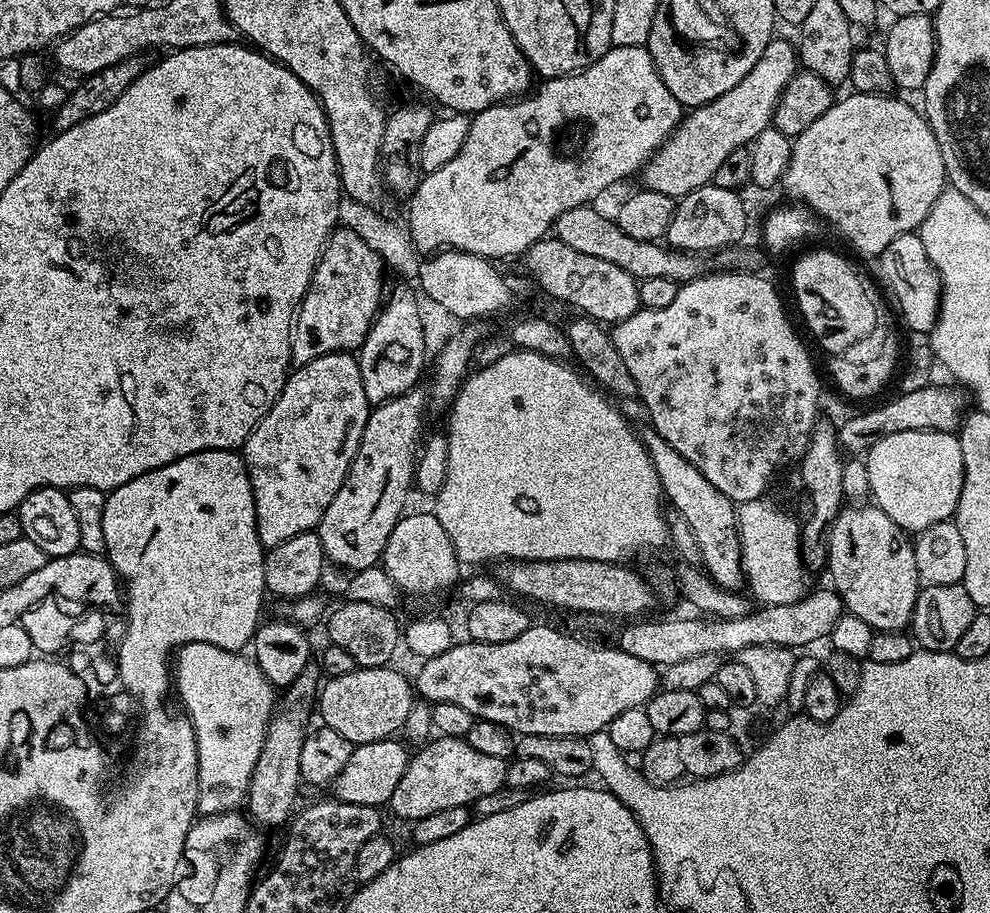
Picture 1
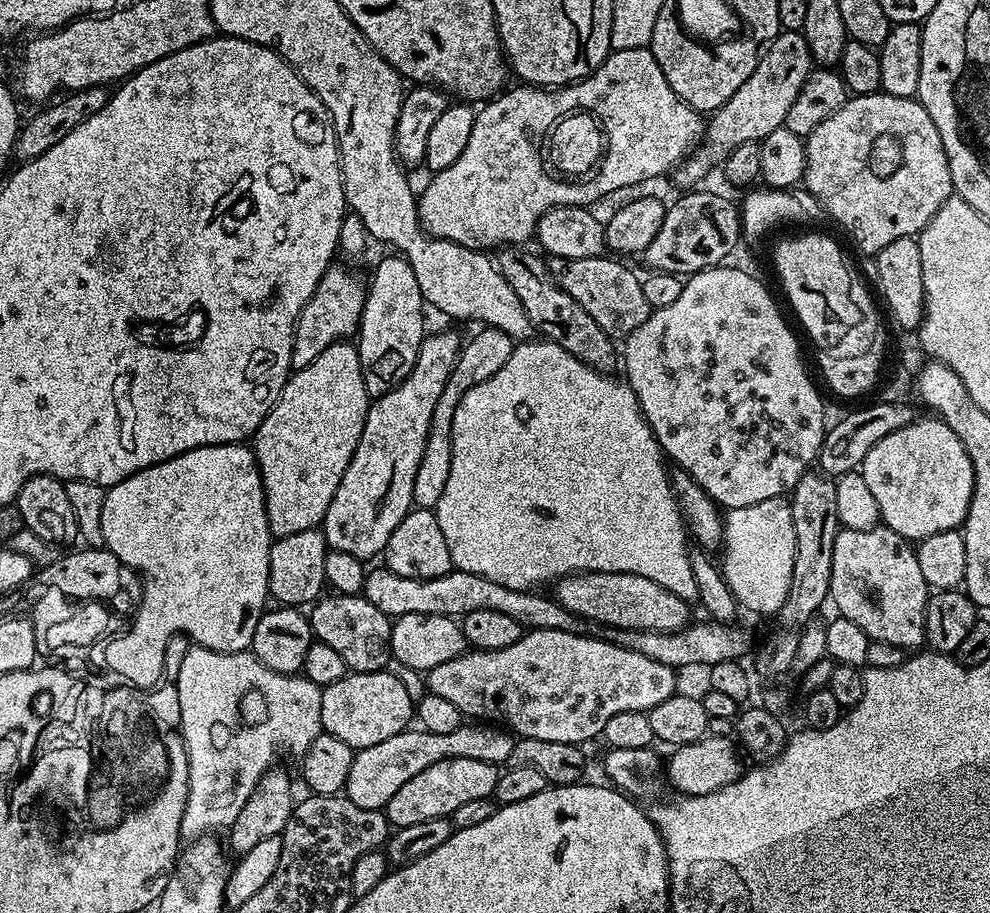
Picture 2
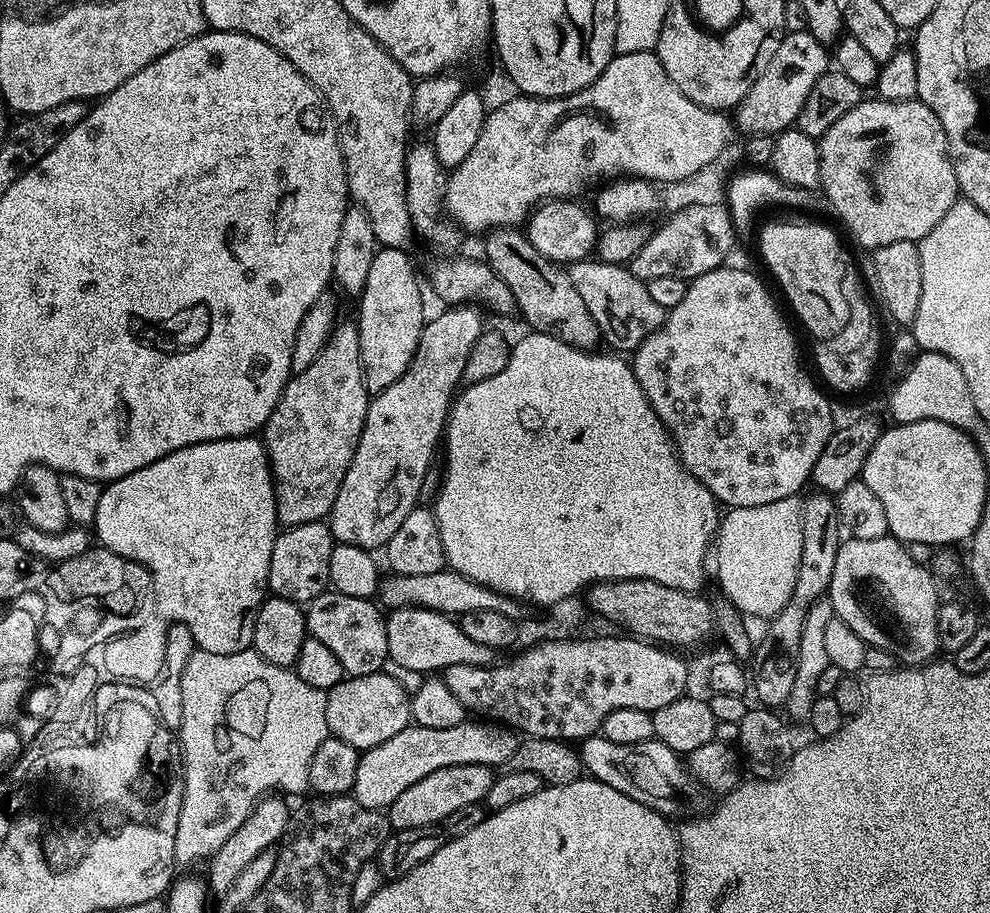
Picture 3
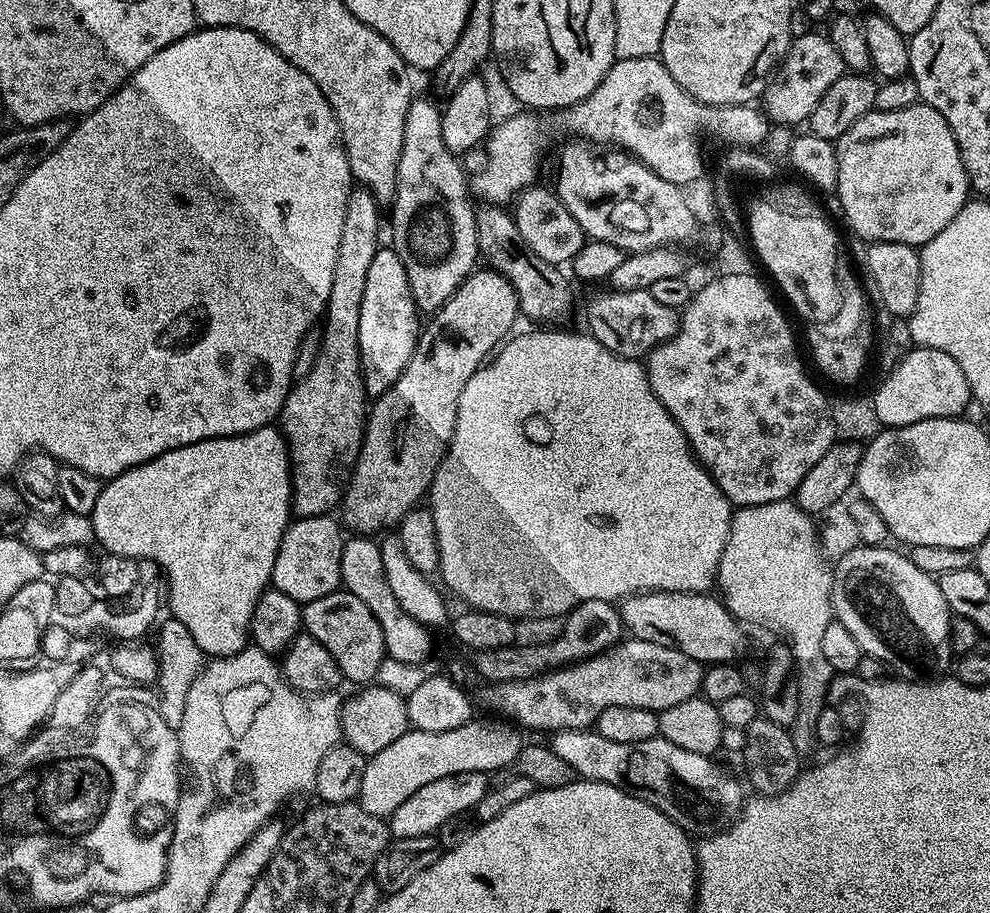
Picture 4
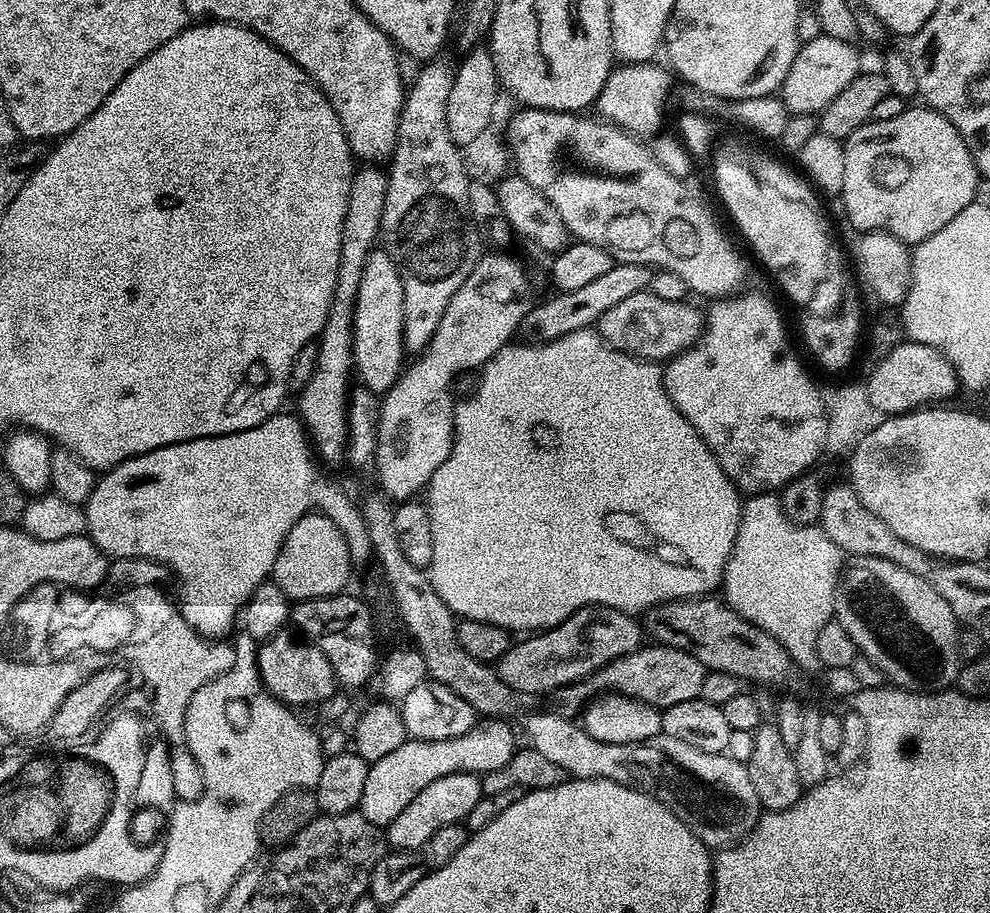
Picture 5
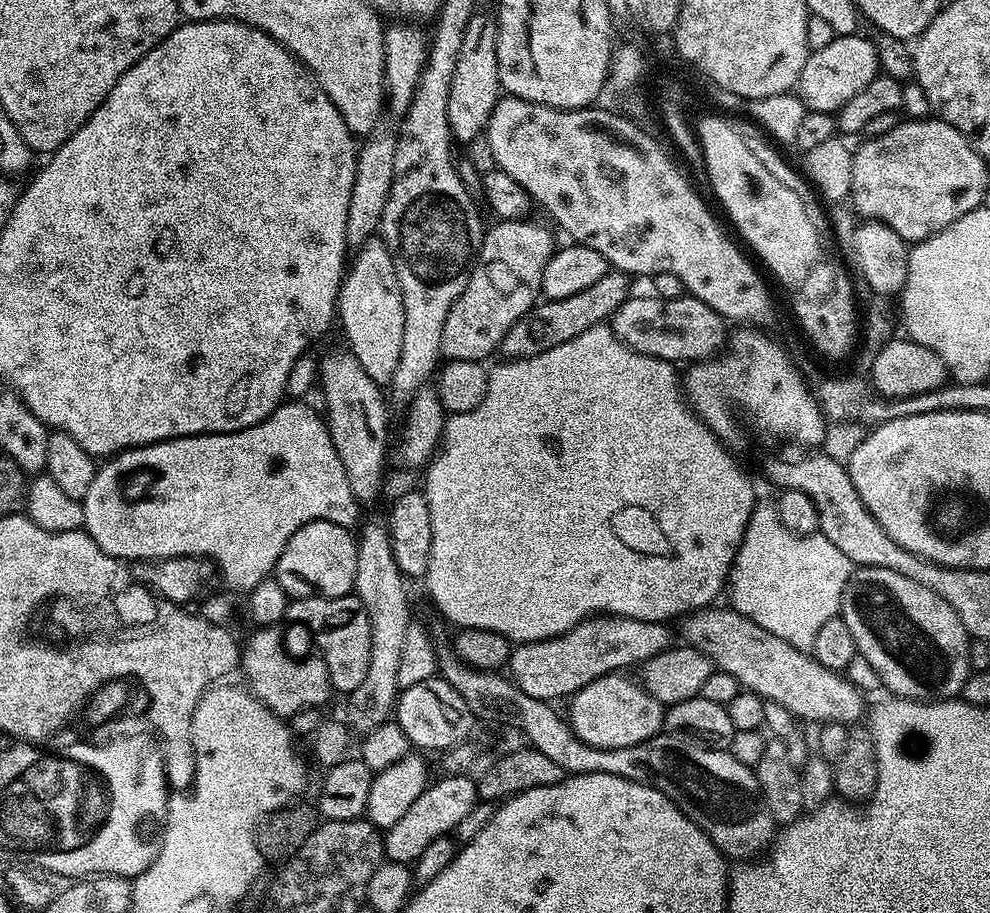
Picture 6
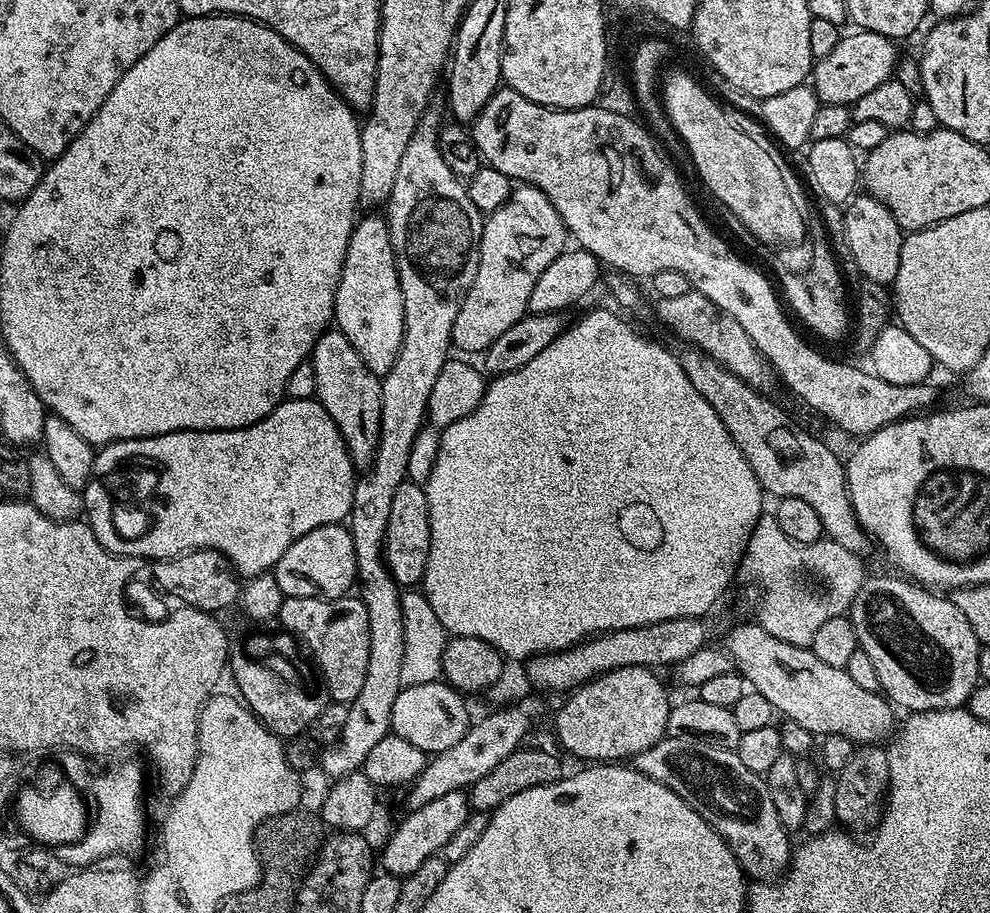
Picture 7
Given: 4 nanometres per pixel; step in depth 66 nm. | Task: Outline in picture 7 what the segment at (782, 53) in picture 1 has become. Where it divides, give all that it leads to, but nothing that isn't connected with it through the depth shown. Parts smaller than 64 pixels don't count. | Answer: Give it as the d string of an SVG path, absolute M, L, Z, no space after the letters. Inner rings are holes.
M852 30L852 33L841 35L838 46L826 54L826 58L815 61L810 73L811 87L815 88L816 96L821 104L847 104L849 106L858 102L858 98L870 94L870 90L882 86L882 82L893 79L894 73L898 67L898 55L896 56L897 45L890 38L882 34L865 32L863 30Z

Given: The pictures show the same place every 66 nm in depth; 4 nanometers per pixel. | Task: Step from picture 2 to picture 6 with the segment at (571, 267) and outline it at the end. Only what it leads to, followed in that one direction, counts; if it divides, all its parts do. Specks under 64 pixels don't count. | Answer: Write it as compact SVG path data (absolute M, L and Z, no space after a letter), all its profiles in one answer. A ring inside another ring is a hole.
M655 294L647 295L633 295L610 318L612 332L627 348L669 362L699 362L713 359L725 347L726 321L706 306L706 302L687 294L678 300L661 300Z

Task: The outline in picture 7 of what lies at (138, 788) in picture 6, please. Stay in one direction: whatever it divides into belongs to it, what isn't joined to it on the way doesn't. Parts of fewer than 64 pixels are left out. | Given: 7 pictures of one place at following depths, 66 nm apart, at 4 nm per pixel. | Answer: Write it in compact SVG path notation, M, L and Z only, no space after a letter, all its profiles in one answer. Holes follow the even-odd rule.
M62 756L62 762L68 770L68 776L72 776L78 785L82 784L82 790L90 790L92 794L98 796L102 812L98 818L98 824L91 833L89 846L73 847L70 850L62 850L62 858L65 861L80 862L92 856L104 854L108 850L119 848L124 856L130 856L134 852L140 851L146 840L146 815L147 809L140 805L140 776L136 768L124 766L120 770L108 772L108 774L92 774L90 770L84 770L84 764L80 758L74 756Z

